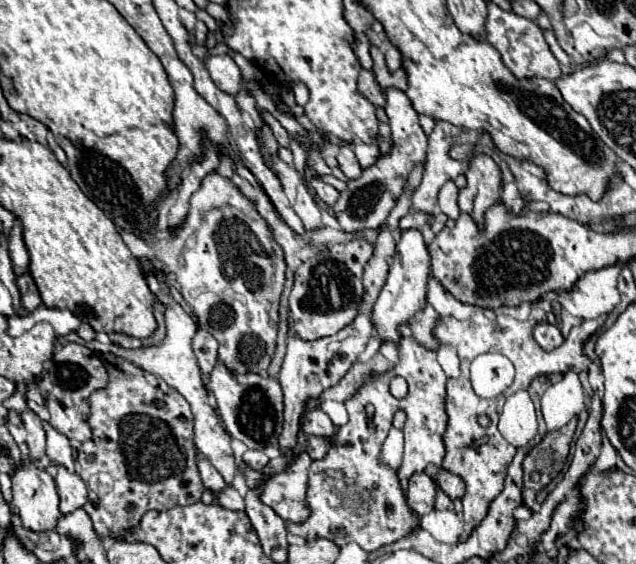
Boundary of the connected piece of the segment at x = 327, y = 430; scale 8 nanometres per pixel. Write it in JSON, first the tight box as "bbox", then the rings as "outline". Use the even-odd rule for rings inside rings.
{"bbox":[302,408,334,438],"outline":[[[314,408],[314,410],[304,412],[304,416],[302,416],[302,432],[306,436],[316,434],[316,436],[330,438],[332,432],[334,432],[334,424],[320,408]]]}

